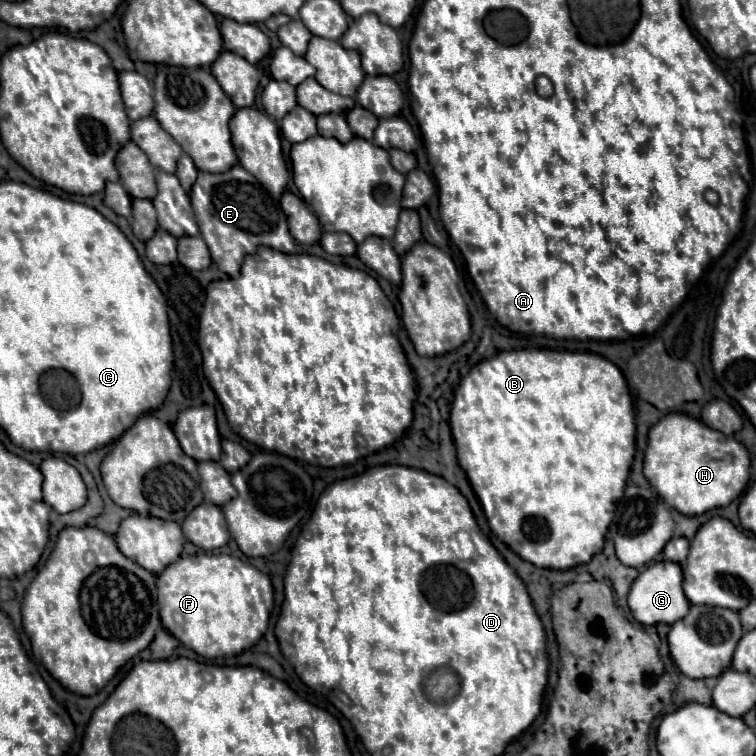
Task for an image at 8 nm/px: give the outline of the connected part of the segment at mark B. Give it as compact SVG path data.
M544 348L504 350L504 352L498 352L490 360L482 360L480 364L476 364L468 372L468 376L460 382L458 390L454 392L454 402L450 410L450 430L452 430L452 438L458 452L458 462L462 470L466 472L478 500L482 502L482 508L486 512L492 532L502 542L506 542L520 558L532 562L534 566L538 564L538 568L566 570L566 568L574 568L578 564L590 562L590 558L602 550L606 530L612 522L616 502L624 494L630 464L636 451L635 406L633 404L628 384L620 368L612 364L608 358L600 354L588 354L588 352L558 352L558 350L544 350Z

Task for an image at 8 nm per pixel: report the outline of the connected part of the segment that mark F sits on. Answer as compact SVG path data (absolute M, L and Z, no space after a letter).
M198 552L158 574L158 608L164 628L204 658L236 656L254 646L267 630L273 606L271 578L230 554Z

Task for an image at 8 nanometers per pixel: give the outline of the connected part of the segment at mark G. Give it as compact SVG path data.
M662 560L662 562L648 566L632 582L632 588L628 594L628 606L630 606L632 616L640 624L660 624L660 622L674 624L676 620L684 618L688 614L690 602L682 590L682 568L678 564L668 562L668 560Z

